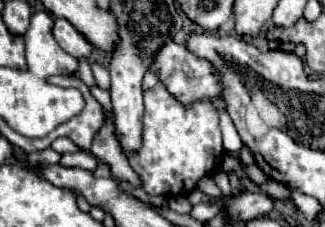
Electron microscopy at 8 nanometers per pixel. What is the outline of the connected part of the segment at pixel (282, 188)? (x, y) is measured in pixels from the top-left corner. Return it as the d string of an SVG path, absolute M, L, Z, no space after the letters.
M268 181L268 183L266 183L266 185L262 185L260 189L262 189L264 193L268 193L270 197L274 197L274 199L288 199L288 197L290 197L290 193L288 193L286 185L276 183L276 181Z

